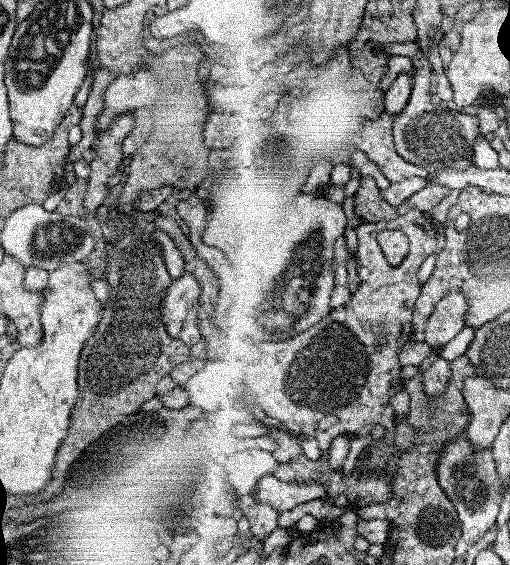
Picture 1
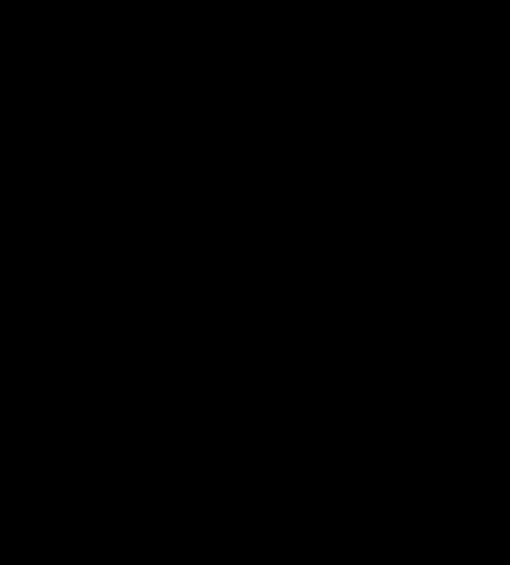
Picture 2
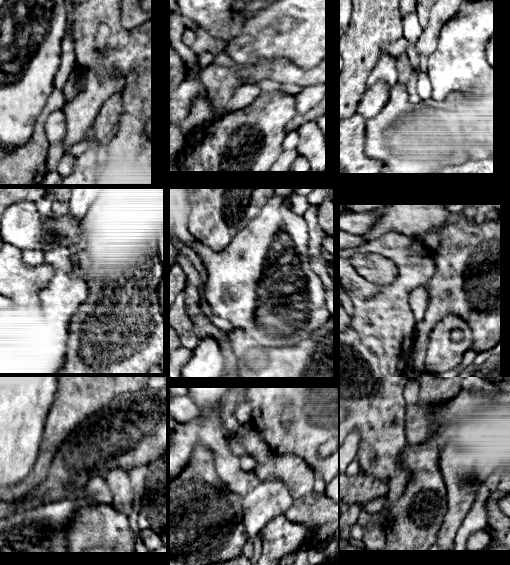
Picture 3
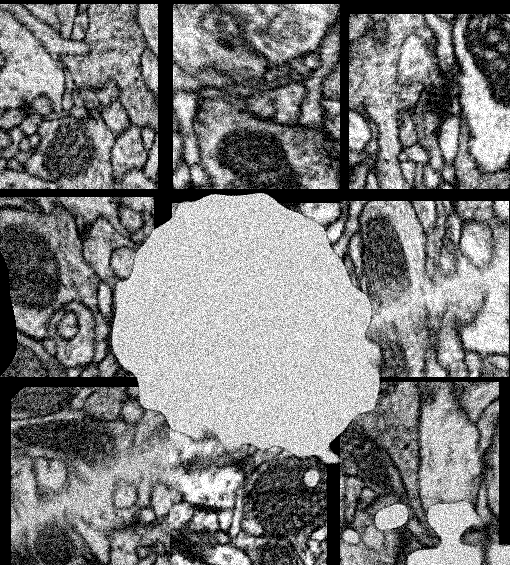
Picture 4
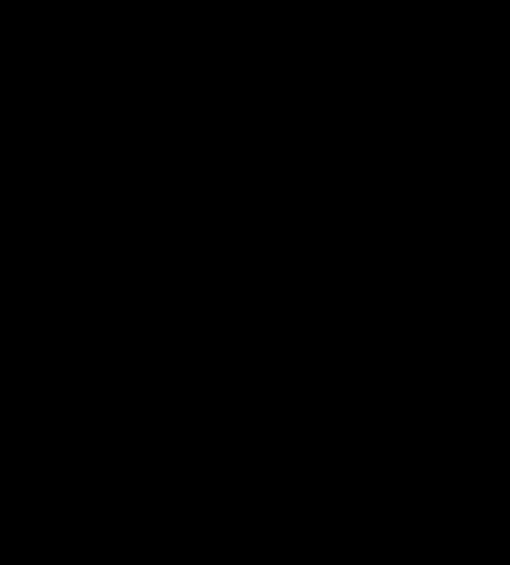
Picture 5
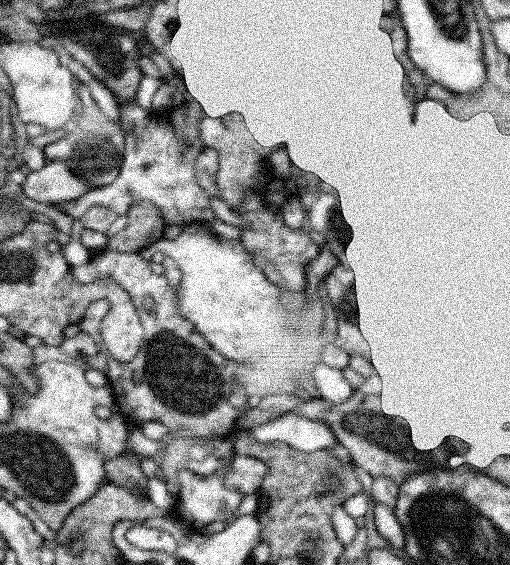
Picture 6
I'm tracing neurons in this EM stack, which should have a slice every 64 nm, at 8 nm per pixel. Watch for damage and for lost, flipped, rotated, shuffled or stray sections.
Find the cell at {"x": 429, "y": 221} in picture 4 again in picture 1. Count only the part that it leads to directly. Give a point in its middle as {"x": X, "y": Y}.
{"x": 107, "y": 147}

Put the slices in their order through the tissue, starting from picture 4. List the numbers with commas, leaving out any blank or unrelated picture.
4, 3, 1, 6

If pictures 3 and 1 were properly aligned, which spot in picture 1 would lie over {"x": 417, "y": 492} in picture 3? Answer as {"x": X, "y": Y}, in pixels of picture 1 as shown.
{"x": 426, "y": 508}

